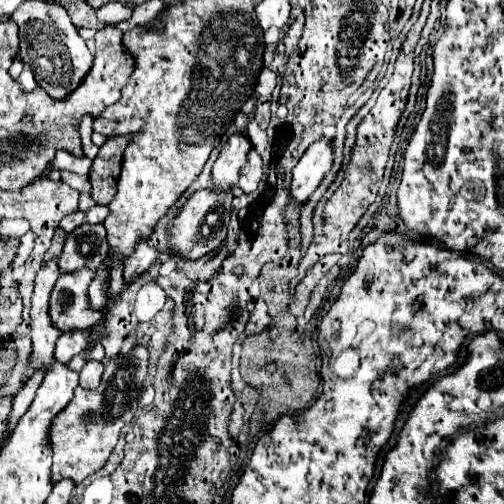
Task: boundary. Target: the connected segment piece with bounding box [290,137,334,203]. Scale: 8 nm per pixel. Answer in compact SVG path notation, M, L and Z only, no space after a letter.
M320 137L306 149L298 165L292 169L292 187L290 187L292 197L298 203L306 201L322 183L322 179L330 173L332 165L334 165L334 143L330 139Z

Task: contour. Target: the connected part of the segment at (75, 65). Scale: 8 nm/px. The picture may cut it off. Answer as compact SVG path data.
M32 1L20 5L20 9L12 13L12 21L16 21L20 29L20 61L24 61L32 69L36 83L50 97L64 99L70 91L74 91L80 85L82 77L92 67L92 55L84 39L76 33L76 27L70 21L66 9L62 5L56 5L54 1Z

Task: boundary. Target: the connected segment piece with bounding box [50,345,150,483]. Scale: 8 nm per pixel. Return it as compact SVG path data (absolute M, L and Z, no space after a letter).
M136 345L130 353L106 361L106 371L98 389L82 389L76 387L74 399L68 407L54 419L50 439L54 451L52 463L52 481L58 483L60 479L72 479L74 483L82 483L86 477L94 475L110 457L112 449L118 443L118 435L122 427L130 425L140 409L140 393L142 385L148 375L148 361L150 353L144 345Z

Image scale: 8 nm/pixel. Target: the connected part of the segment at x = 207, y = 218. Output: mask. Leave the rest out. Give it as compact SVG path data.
M234 187L228 189L228 193L212 193L212 189L196 191L170 227L170 249L186 259L200 259L218 249L226 239L228 223L232 217L232 199Z

